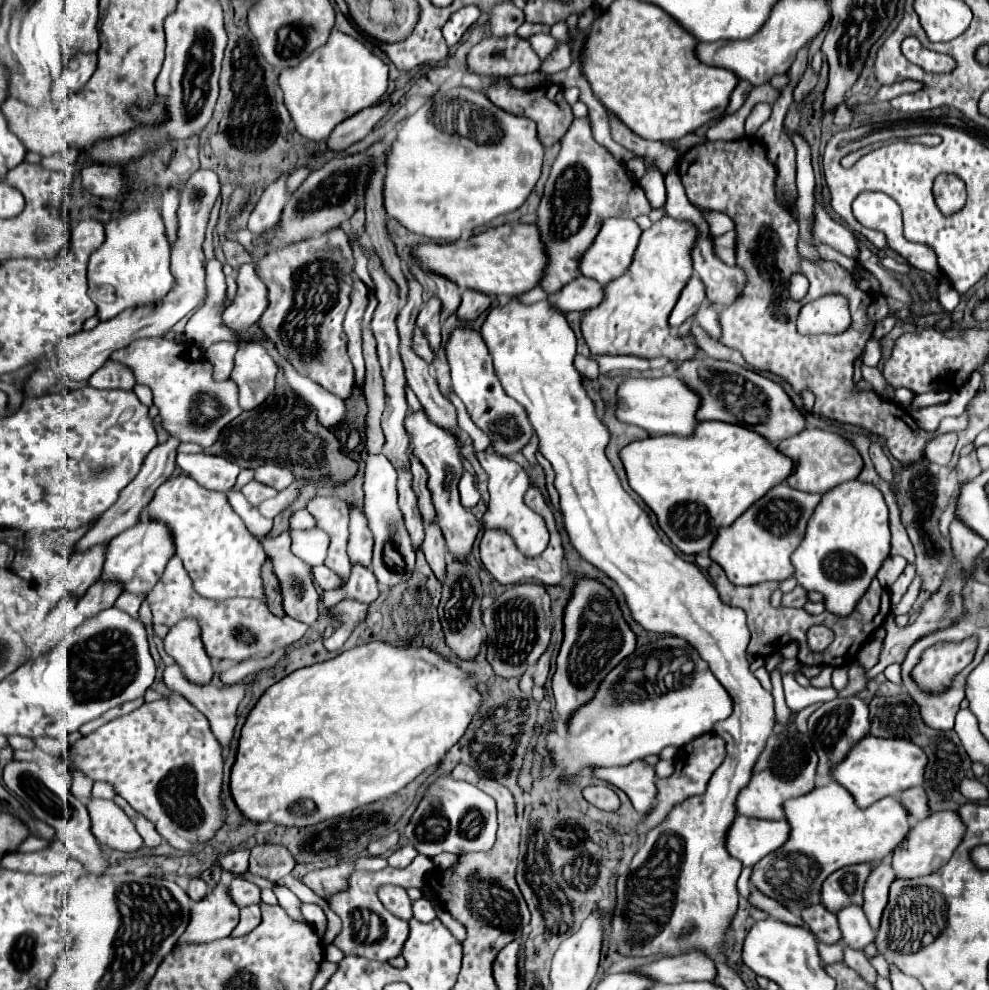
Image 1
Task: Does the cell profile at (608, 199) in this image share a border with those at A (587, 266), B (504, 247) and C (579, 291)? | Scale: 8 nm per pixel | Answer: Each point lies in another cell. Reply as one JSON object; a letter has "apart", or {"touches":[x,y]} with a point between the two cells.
{"A":{"touches":[596,235]},"B":{"touches":[543,251]},"C":{"touches":[564,285]}}

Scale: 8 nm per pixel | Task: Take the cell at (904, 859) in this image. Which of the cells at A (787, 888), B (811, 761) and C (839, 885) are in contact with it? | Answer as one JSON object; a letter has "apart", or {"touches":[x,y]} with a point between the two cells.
{"A":{"touches":[903,840]},"B":"apart","C":"apart"}

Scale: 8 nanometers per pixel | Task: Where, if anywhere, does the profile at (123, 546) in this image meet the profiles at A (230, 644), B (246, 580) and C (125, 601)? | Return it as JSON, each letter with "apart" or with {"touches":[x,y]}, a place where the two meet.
{"A":{"touches":[160,577]},"B":{"touches":[169,529]},"C":{"touches":[133,592]}}

